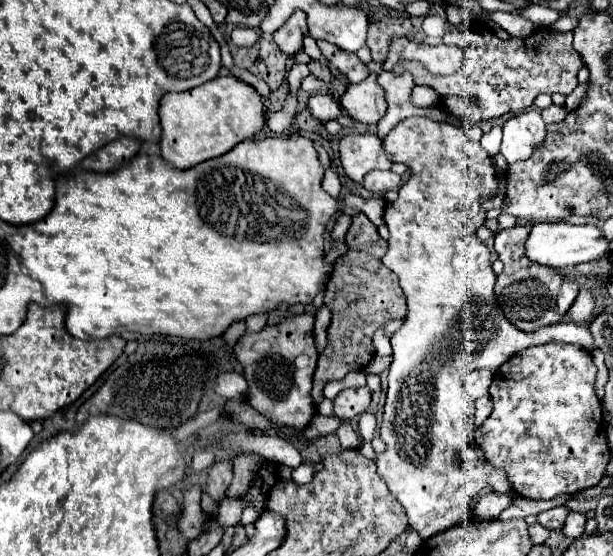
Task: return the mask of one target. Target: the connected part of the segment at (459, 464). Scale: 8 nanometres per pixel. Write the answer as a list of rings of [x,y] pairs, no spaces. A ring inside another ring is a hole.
[[[409,117],[389,131],[383,139],[383,149],[391,161],[401,161],[411,169],[411,177],[405,185],[401,185],[397,201],[385,207],[385,223],[391,237],[389,249],[383,257],[383,265],[399,277],[409,311],[401,329],[391,337],[393,363],[389,367],[389,389],[381,423],[381,439],[387,449],[385,453],[379,453],[377,471],[395,499],[405,507],[409,525],[421,535],[421,539],[429,539],[431,535],[441,533],[461,521],[469,513],[471,501],[481,489],[491,487],[497,493],[515,495],[507,473],[479,457],[479,453],[471,447],[471,431],[467,425],[475,413],[475,401],[463,389],[461,367],[475,359],[479,363],[481,359],[481,367],[495,371],[511,355],[531,345],[549,341],[577,343],[583,349],[593,351],[593,337],[587,325],[557,323],[551,327],[539,327],[539,331],[533,333],[523,333],[505,319],[493,291],[495,273],[491,269],[489,249],[477,237],[477,227],[485,223],[487,213],[481,203],[493,199],[499,189],[493,157],[481,147],[481,143],[473,143],[461,127],[437,123],[425,117]],[[463,307],[481,307],[481,353],[465,353],[455,347]]]

